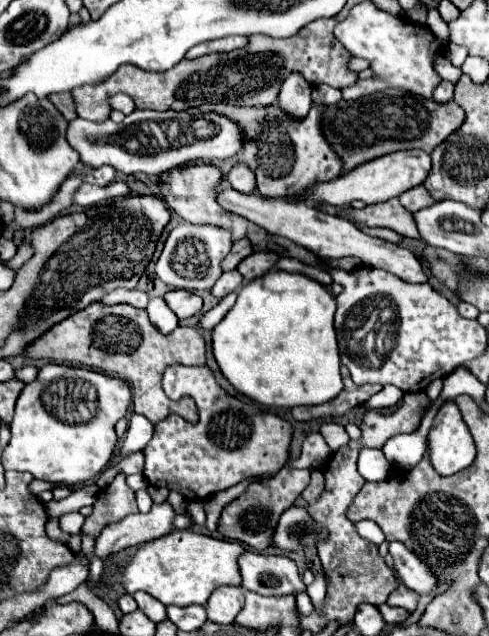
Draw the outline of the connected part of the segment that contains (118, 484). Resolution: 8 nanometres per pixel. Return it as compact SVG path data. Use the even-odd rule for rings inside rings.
M116 475L116 479L98 495L94 511L90 517L86 517L82 531L98 537L104 525L116 523L130 513L138 513L134 491L126 485L126 475Z

